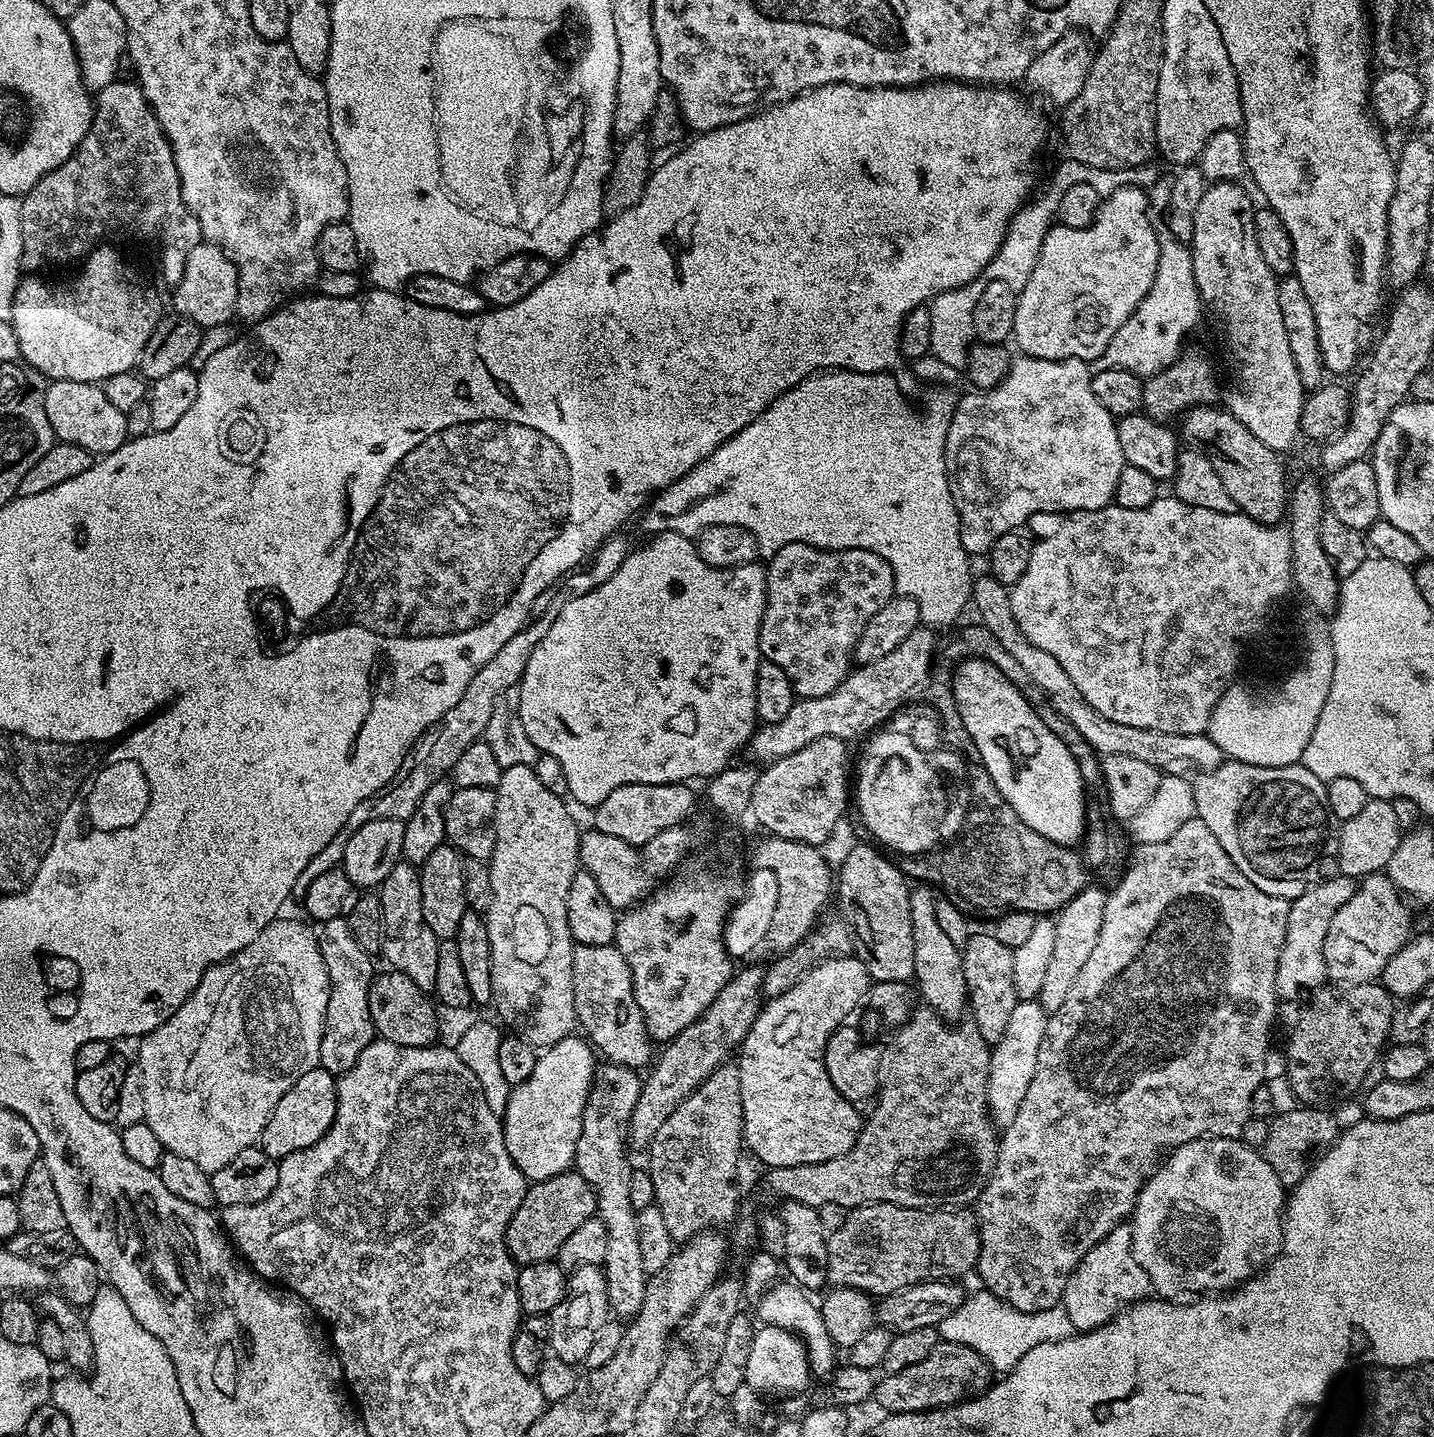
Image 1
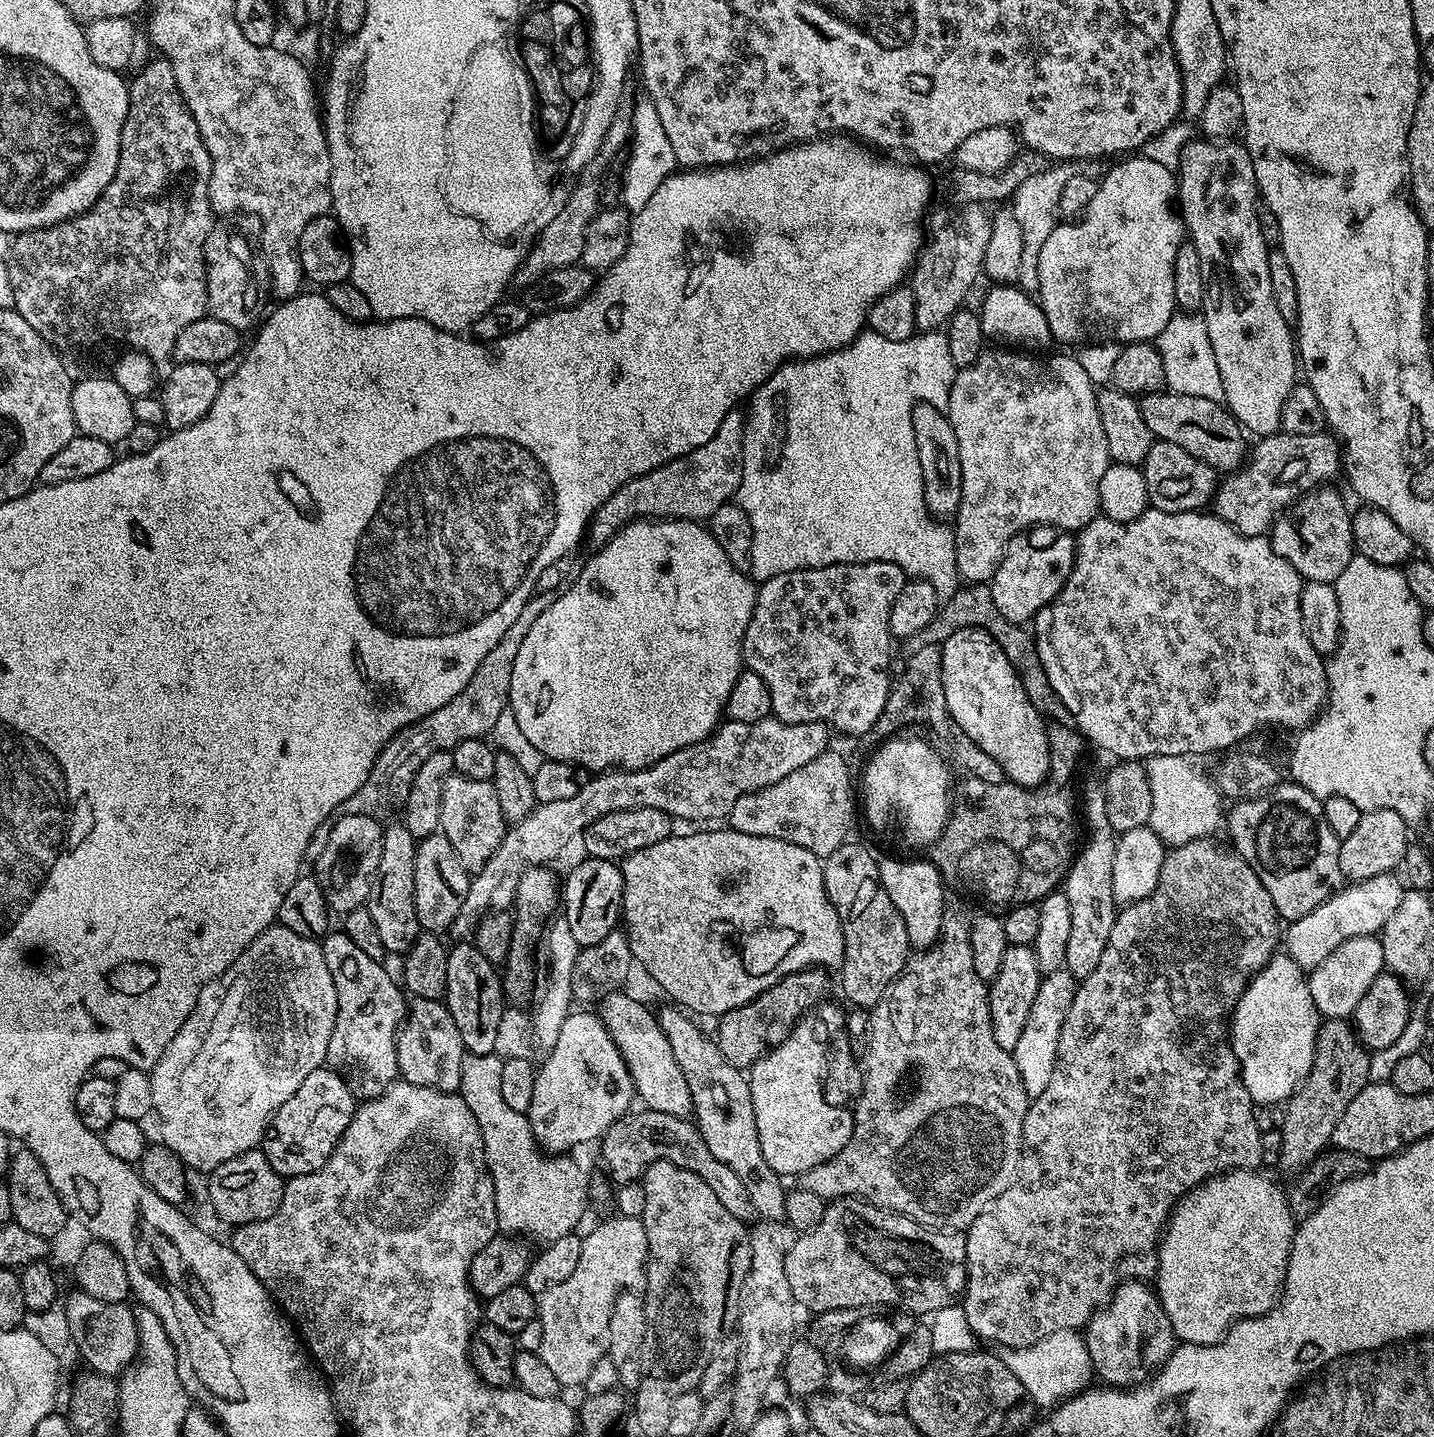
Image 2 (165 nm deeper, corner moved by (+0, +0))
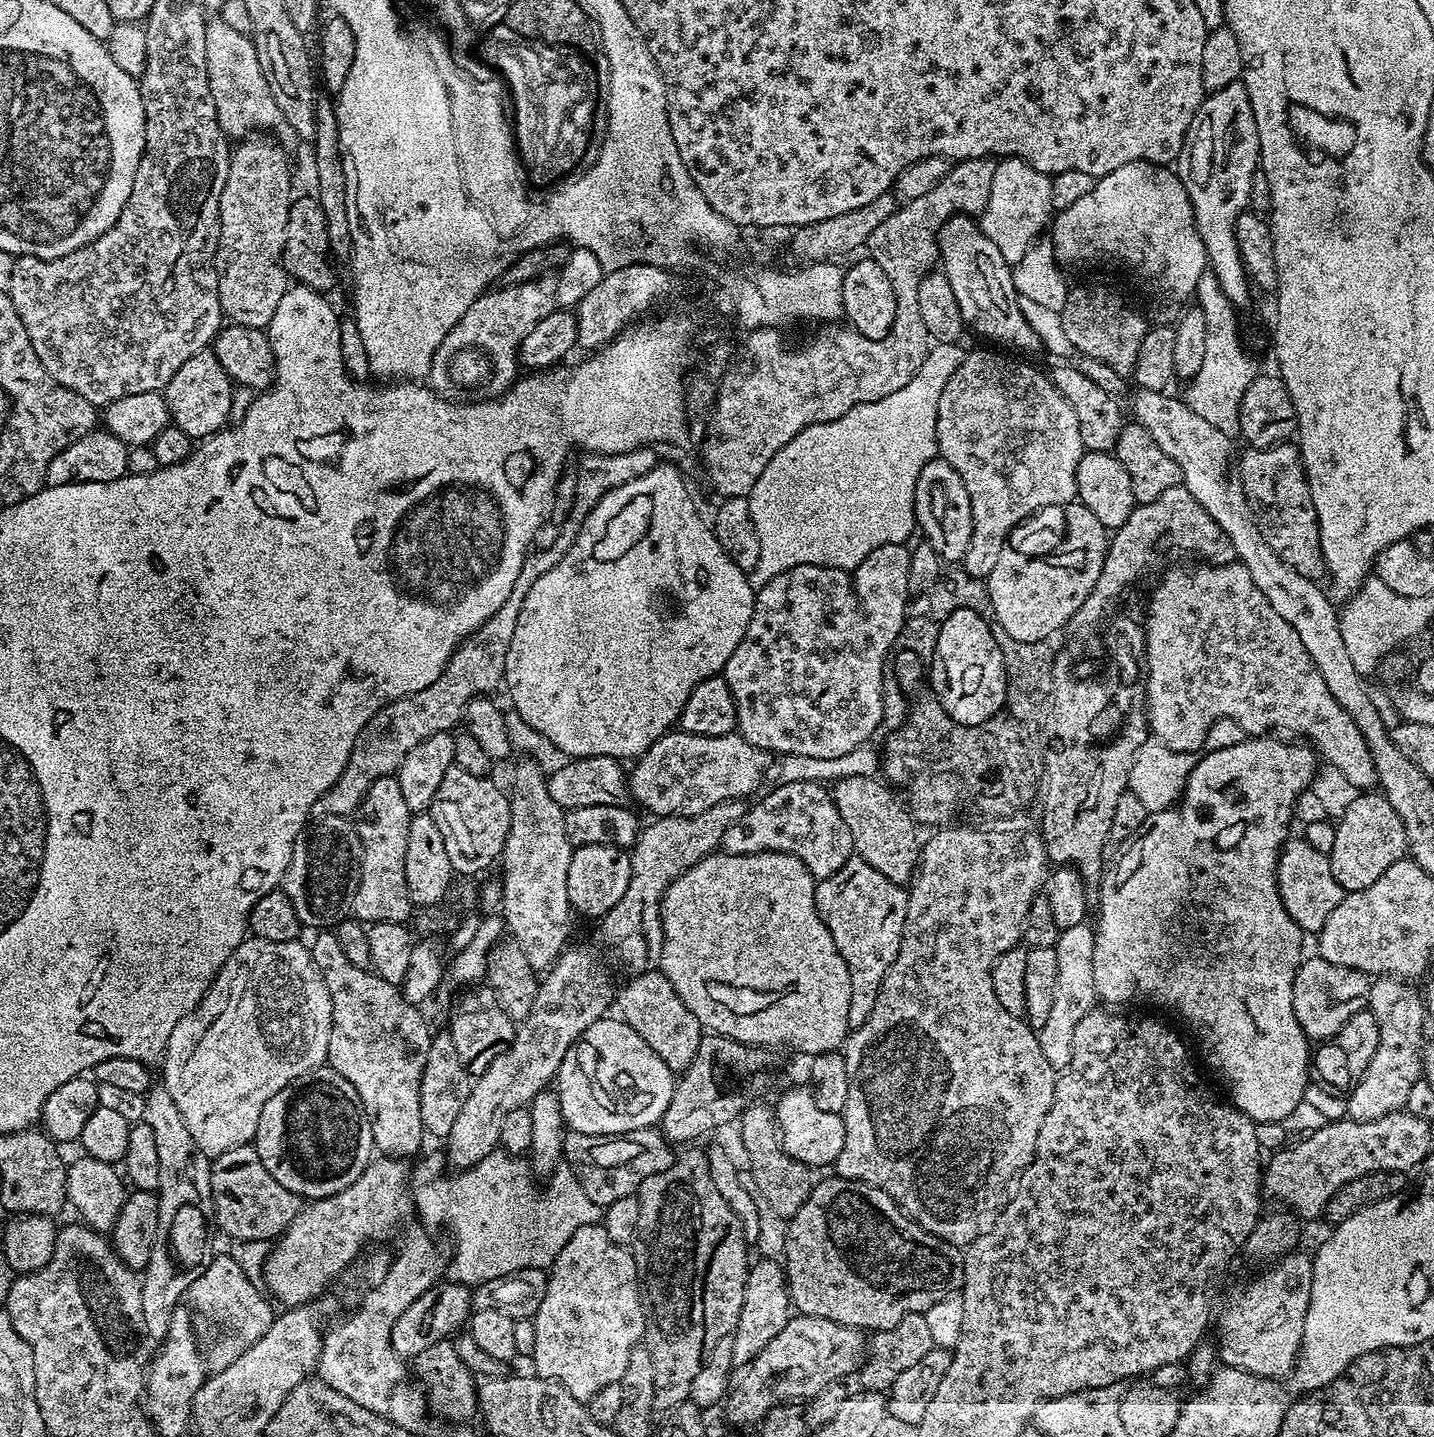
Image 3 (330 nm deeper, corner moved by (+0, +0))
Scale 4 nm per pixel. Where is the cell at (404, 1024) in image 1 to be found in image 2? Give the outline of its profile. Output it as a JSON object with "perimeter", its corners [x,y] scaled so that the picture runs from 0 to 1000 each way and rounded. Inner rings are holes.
{"perimeter":[[[288,695],[276,719],[276,745],[282,754],[300,756],[306,760],[318,760],[322,750],[322,739],[325,734],[322,721],[309,695]]]}

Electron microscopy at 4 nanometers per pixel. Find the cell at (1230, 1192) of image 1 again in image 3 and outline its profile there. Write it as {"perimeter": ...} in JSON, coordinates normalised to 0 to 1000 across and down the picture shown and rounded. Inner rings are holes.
{"perimeter":[[[899,873],[888,879],[886,881],[881,883],[881,886],[879,888],[876,888],[859,905],[856,907],[856,911],[851,916],[851,922],[848,924],[848,930],[851,932],[849,935],[849,946],[854,952],[863,952],[867,955],[871,955],[875,958],[886,958],[888,959],[892,959],[893,958],[898,957],[901,954],[901,951],[904,949],[904,944],[907,942],[907,935],[909,930],[909,917],[911,916],[911,912],[912,911],[912,906],[914,905],[914,892],[915,891],[915,881],[914,879],[908,878],[904,875],[904,873]]]}

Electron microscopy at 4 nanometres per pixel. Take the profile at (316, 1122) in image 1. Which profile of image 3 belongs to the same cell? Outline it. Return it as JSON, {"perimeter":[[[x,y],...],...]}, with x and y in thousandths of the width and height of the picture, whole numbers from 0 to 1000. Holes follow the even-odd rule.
{"perimeter":[[[229,742],[221,743],[216,750],[204,754],[203,757],[194,759],[194,761],[183,770],[177,798],[180,806],[183,806],[183,811],[185,811],[185,814],[199,825],[199,828],[215,836],[232,832],[246,824],[261,804],[258,781],[247,756]]]}

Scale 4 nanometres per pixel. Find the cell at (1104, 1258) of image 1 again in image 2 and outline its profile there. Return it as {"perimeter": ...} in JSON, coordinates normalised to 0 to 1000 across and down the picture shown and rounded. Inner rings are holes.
{"perimeter":[[[794,891],[780,894],[773,907],[764,911],[759,919],[755,932],[762,946],[762,955],[776,966],[791,966],[798,962],[813,949],[821,935],[808,902],[800,893]]]}

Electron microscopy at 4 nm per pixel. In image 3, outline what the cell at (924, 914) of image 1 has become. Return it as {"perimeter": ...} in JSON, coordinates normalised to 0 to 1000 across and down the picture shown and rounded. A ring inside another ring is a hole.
{"perimeter":[[[611,540],[587,541],[579,548],[580,557],[587,566],[587,572],[590,572],[593,578],[596,595],[607,600],[607,603],[609,603],[612,608],[621,611],[621,614],[632,616],[640,606],[643,585],[639,582],[640,574],[636,570],[635,564],[629,559],[628,555],[627,557],[621,550],[616,542]]]}

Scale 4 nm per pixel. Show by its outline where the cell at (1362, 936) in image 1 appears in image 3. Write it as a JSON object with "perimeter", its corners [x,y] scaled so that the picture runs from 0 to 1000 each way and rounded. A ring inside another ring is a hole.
{"perimeter":[[[910,667],[907,674],[902,678],[902,708],[905,708],[905,714],[915,725],[923,725],[927,723],[946,704],[952,704],[954,697],[955,682],[953,678],[944,674],[931,674],[924,668]]]}

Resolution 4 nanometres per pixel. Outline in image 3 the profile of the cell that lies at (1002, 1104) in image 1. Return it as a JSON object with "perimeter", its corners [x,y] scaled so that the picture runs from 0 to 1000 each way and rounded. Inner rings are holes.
{"perimeter":[[[757,642],[752,644],[746,644],[741,646],[736,656],[736,663],[738,664],[738,686],[735,686],[735,701],[732,703],[732,708],[729,708],[729,714],[724,717],[727,733],[729,733],[729,739],[736,747],[741,746],[743,742],[746,742],[746,733],[749,733],[749,717],[752,715],[752,711],[757,708],[757,706],[761,704],[765,698],[766,694],[763,686],[763,656],[764,650],[761,642]]]}

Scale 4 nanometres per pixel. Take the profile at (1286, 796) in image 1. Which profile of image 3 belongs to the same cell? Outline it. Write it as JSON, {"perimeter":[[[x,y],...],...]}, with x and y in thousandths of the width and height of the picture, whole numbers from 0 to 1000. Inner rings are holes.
{"perimeter":[[[908,583],[895,585],[890,601],[890,616],[894,625],[894,630],[897,630],[897,636],[900,636],[901,641],[910,650],[920,650],[922,644],[927,642],[930,630],[933,630],[933,628],[936,628],[939,622],[937,618],[933,617],[927,605],[925,595],[916,592],[916,589],[914,589],[914,586]]]}

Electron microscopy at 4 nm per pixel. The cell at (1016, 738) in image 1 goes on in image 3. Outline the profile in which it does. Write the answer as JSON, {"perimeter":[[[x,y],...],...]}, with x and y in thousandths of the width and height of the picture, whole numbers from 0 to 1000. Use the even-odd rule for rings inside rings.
{"perimeter":[[[668,423],[654,438],[654,450],[649,457],[649,479],[656,491],[674,505],[682,505],[699,493],[702,486],[702,469],[698,446],[691,441],[690,432],[679,424]],[[650,462],[650,465],[649,465]]]}

